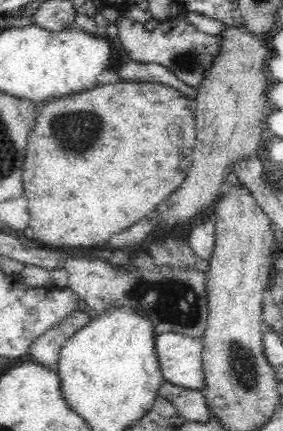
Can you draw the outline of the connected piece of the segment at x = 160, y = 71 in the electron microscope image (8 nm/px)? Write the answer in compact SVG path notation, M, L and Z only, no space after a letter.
M131 60L118 67L115 72L120 82L158 82L174 87L190 99L196 98L197 89L188 87L165 67L156 63L136 63Z

